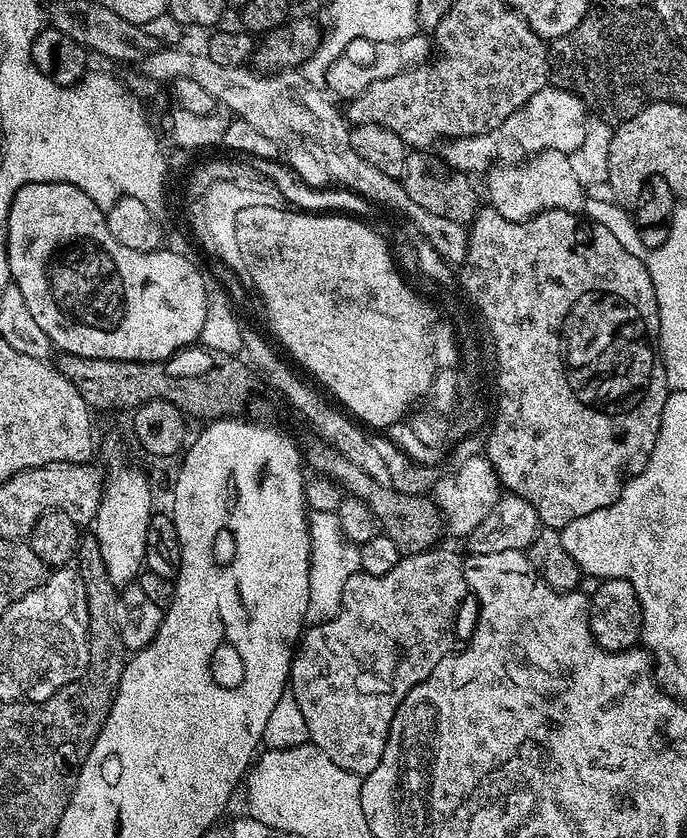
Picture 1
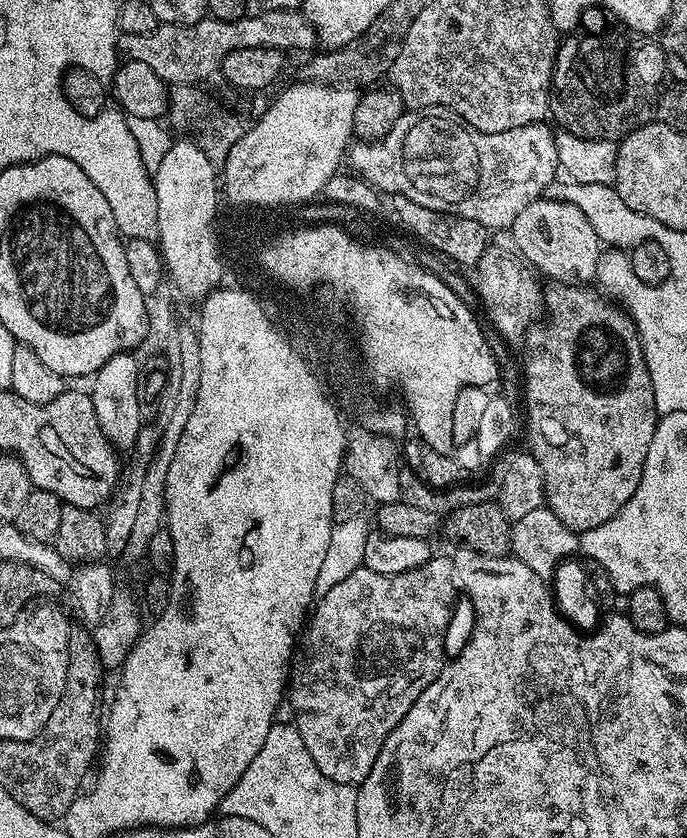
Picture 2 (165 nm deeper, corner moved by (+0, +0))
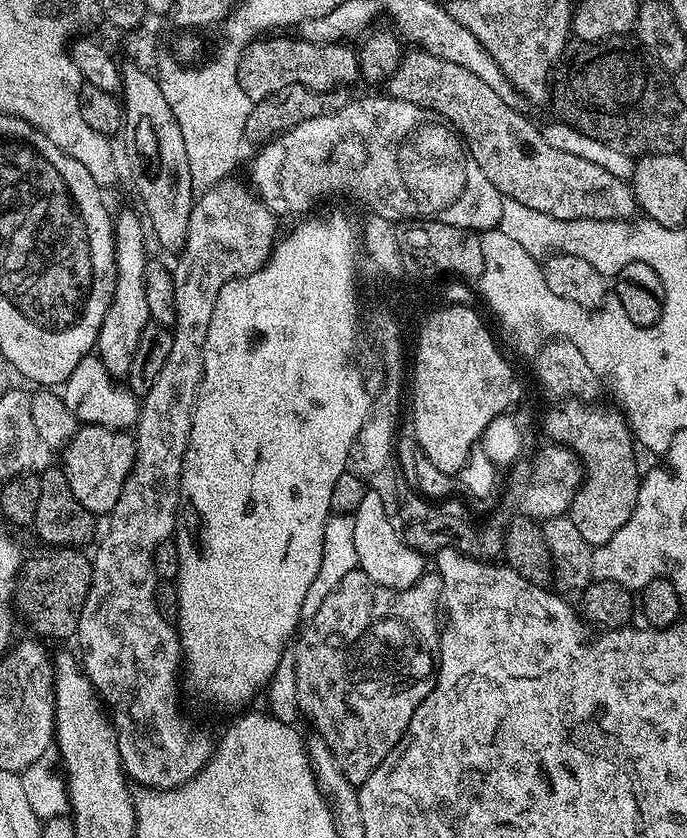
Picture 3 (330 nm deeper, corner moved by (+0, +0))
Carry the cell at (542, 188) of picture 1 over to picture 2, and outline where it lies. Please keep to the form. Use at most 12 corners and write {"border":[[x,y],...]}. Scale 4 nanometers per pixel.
{"border":[[571,199],[530,202],[515,251],[541,277],[596,279],[602,241]]}

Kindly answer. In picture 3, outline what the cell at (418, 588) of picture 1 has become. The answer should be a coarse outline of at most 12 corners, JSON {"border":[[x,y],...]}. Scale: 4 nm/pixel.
{"border":[[346,574],[294,640],[303,719],[362,785],[436,685],[440,577]]}

